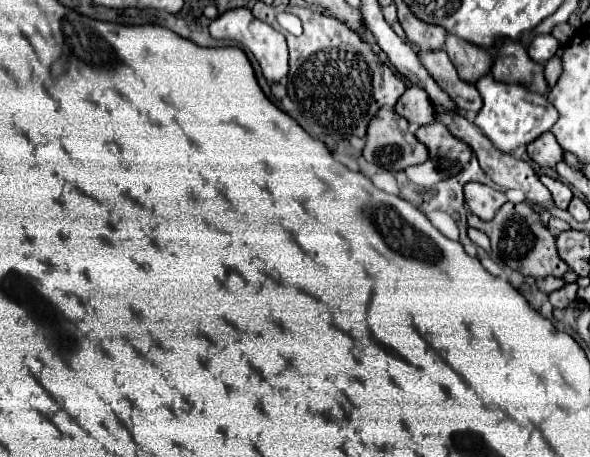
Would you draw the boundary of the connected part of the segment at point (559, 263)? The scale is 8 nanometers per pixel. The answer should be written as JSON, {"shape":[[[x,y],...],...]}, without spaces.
{"shape":[[[505,203],[491,221],[481,221],[479,217],[469,215],[467,223],[469,223],[469,227],[475,227],[475,229],[487,233],[491,239],[493,255],[523,275],[531,275],[531,277],[557,275],[557,277],[563,277],[569,271],[567,263],[563,263],[563,259],[559,259],[559,253],[555,247],[555,237],[541,223],[539,215],[527,203],[517,203],[517,205]]]}

